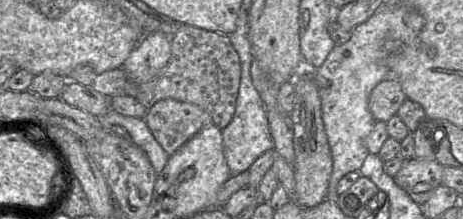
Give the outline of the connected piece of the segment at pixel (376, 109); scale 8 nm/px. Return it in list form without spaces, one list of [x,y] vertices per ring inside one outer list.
[[[394,77],[381,81],[371,92],[368,106],[376,121],[387,122],[397,114],[407,99],[400,82]]]

